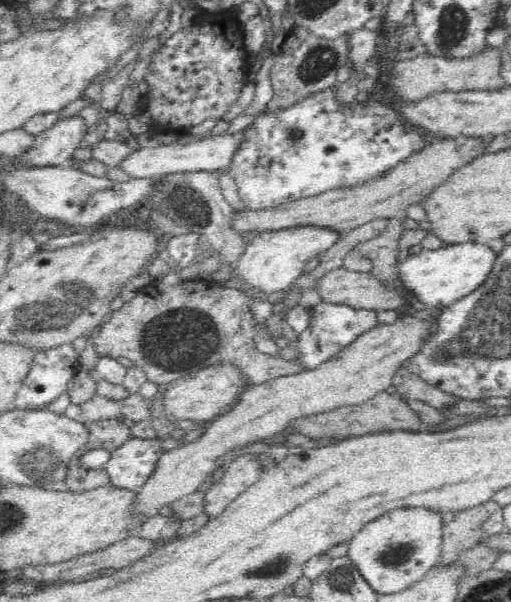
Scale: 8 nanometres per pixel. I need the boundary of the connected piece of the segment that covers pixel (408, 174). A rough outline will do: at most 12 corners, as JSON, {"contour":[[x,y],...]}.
{"contour":[[479,137],[431,139],[364,184],[271,209],[233,209],[251,231],[346,232],[402,215],[485,153]]}

